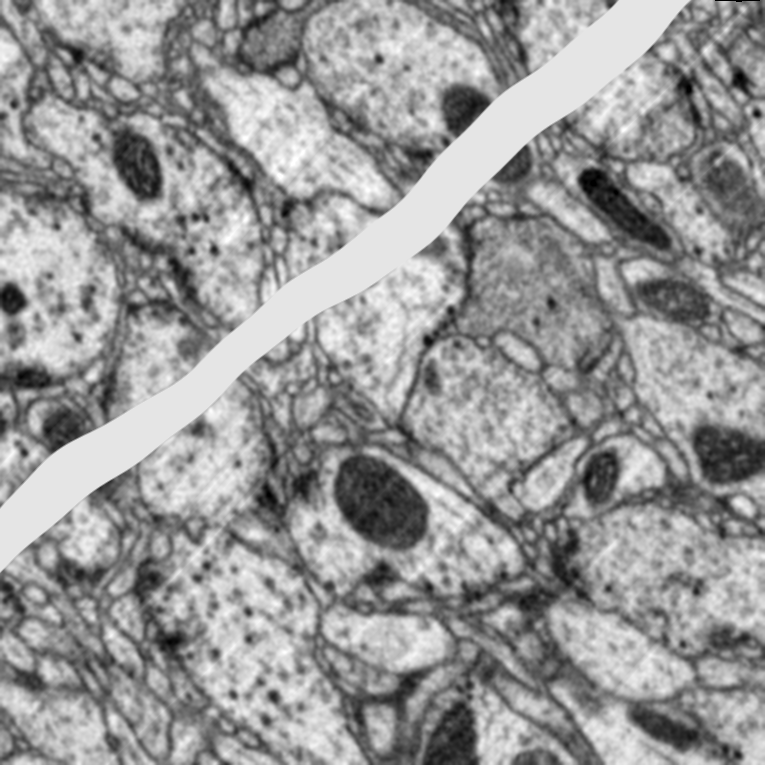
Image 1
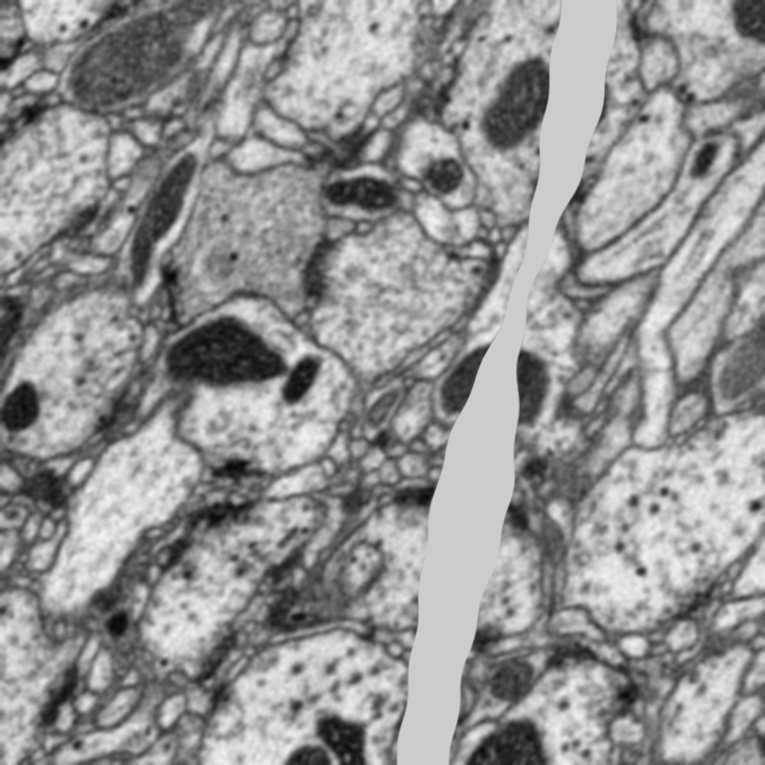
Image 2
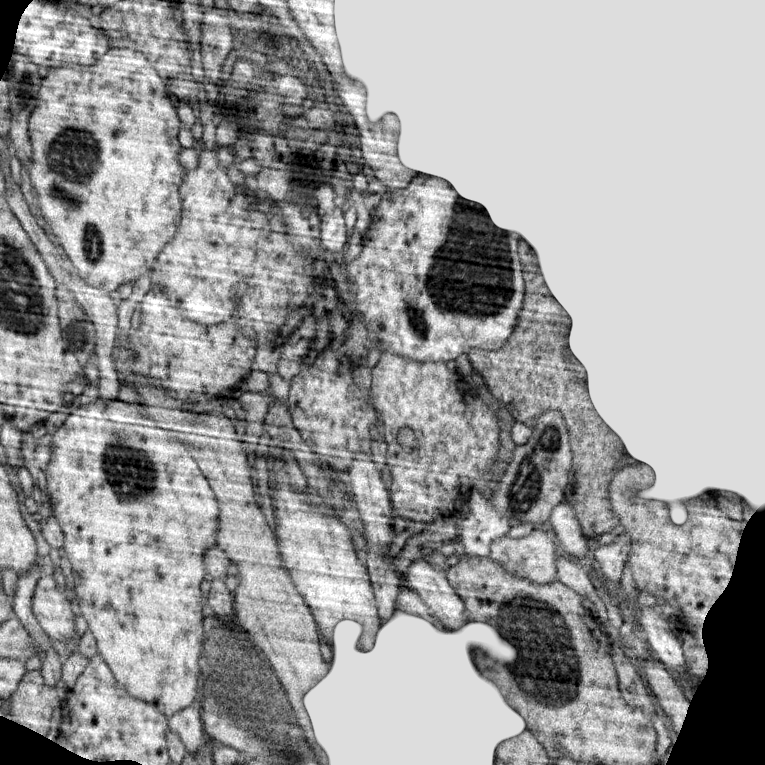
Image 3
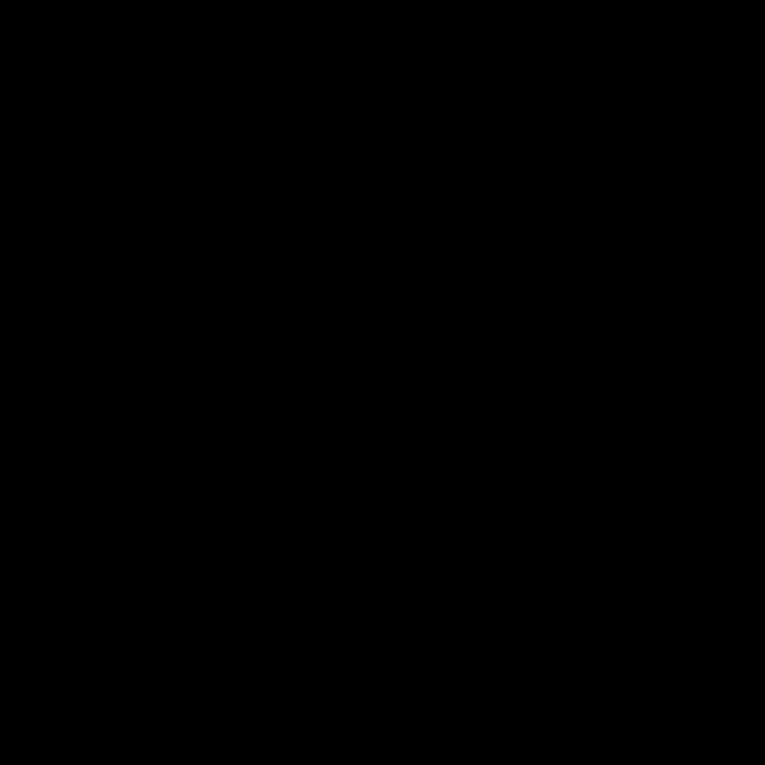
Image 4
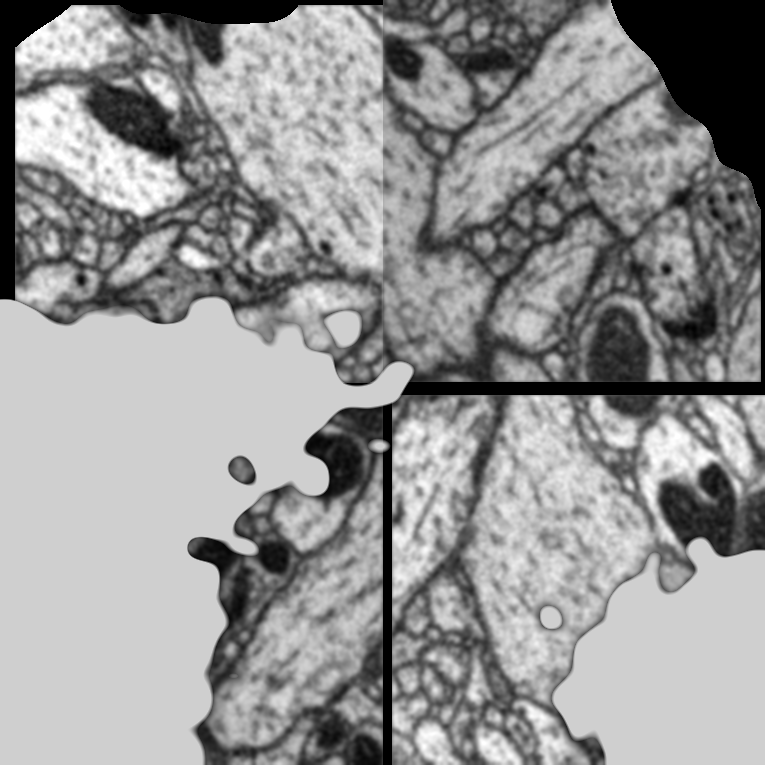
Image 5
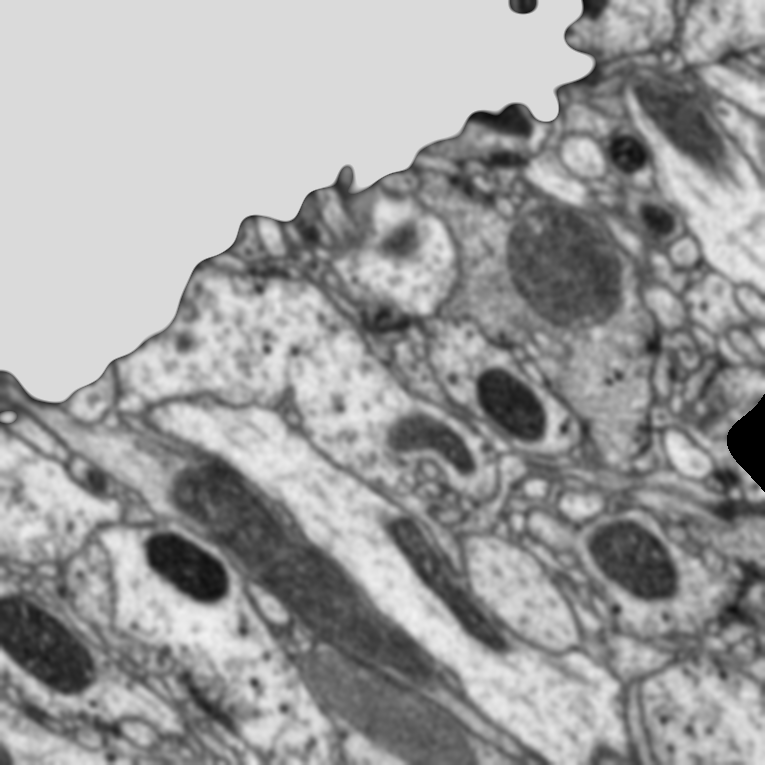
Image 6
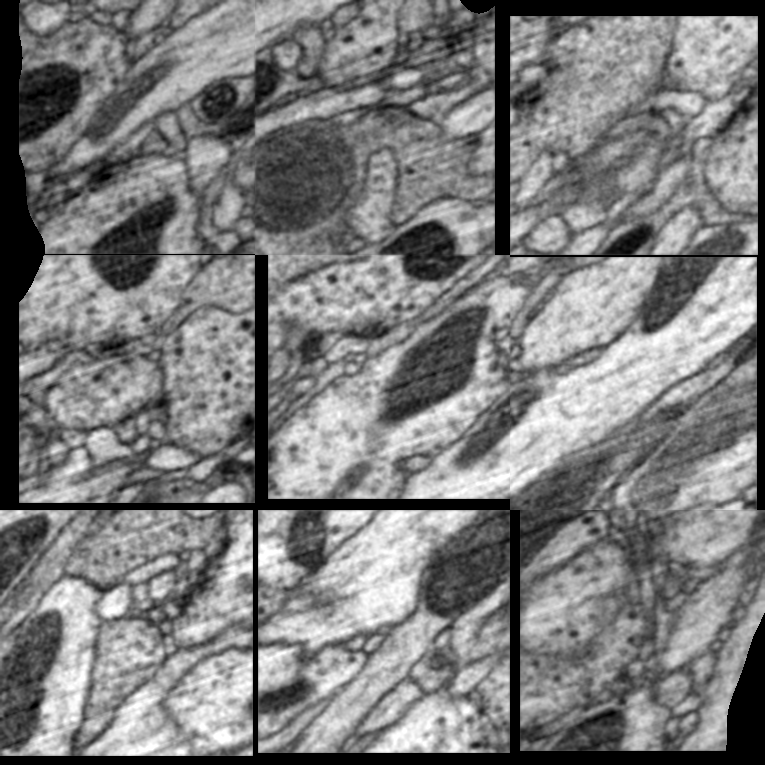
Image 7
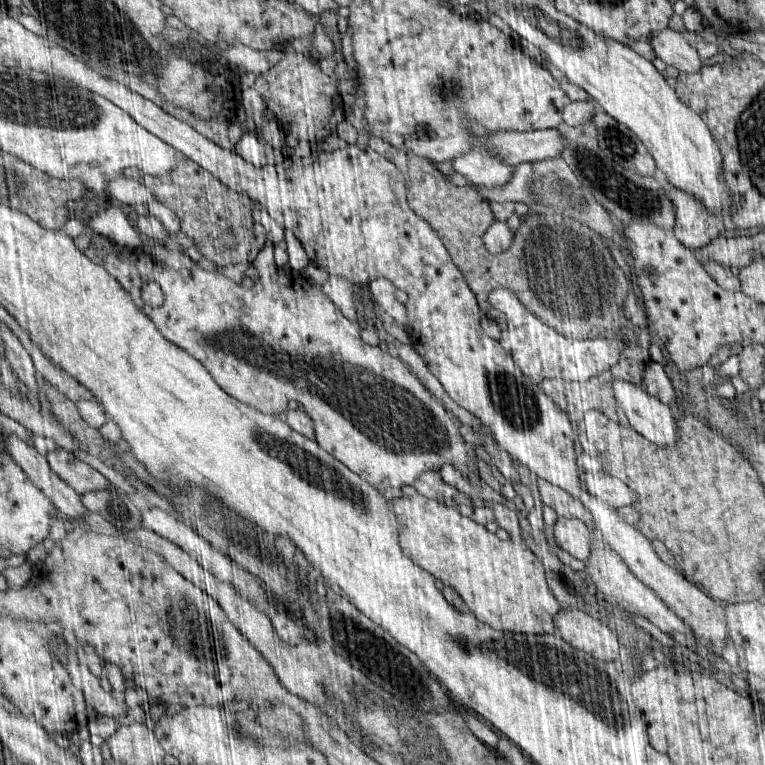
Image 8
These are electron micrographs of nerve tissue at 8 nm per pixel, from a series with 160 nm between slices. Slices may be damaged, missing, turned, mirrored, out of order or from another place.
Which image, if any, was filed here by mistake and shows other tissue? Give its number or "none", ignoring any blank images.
5

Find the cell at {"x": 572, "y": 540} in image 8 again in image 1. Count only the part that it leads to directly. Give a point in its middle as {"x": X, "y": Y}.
{"x": 616, "y": 471}

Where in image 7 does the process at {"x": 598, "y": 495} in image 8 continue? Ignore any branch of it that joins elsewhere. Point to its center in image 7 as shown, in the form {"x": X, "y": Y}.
{"x": 531, "y": 183}

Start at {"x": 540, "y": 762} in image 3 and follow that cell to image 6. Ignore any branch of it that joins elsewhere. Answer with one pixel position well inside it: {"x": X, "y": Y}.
{"x": 631, "y": 659}

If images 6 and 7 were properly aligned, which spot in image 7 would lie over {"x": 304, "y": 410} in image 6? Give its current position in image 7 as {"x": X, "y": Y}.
{"x": 407, "y": 454}

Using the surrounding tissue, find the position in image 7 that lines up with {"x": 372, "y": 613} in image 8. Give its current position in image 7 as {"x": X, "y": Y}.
{"x": 598, "y": 440}

